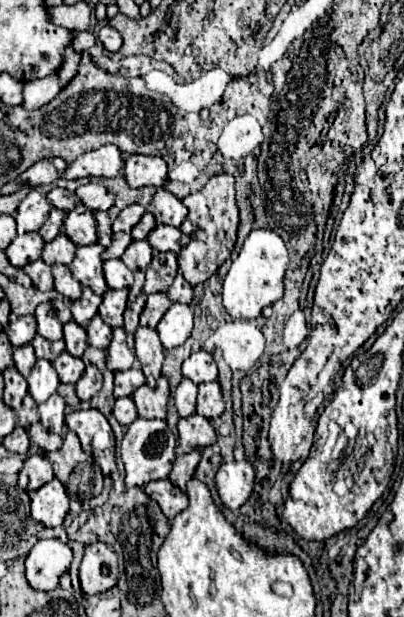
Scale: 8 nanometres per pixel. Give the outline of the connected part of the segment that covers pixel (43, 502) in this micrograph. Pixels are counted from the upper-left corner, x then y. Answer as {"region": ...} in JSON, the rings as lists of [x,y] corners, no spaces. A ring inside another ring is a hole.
{"region":[[[56,478],[32,494],[30,516],[34,518],[34,522],[40,522],[48,528],[56,528],[62,526],[66,514],[68,514],[68,494]]]}

